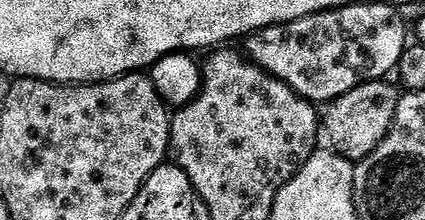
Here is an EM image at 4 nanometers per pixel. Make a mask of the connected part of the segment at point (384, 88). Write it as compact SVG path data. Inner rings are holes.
M375 79L369 83L358 85L350 89L350 93L342 93L342 97L332 100L322 115L322 131L331 146L339 155L353 161L359 161L374 149L393 130L396 122L396 107L400 104L401 92L397 84L392 81ZM393 83L393 84L392 84Z

